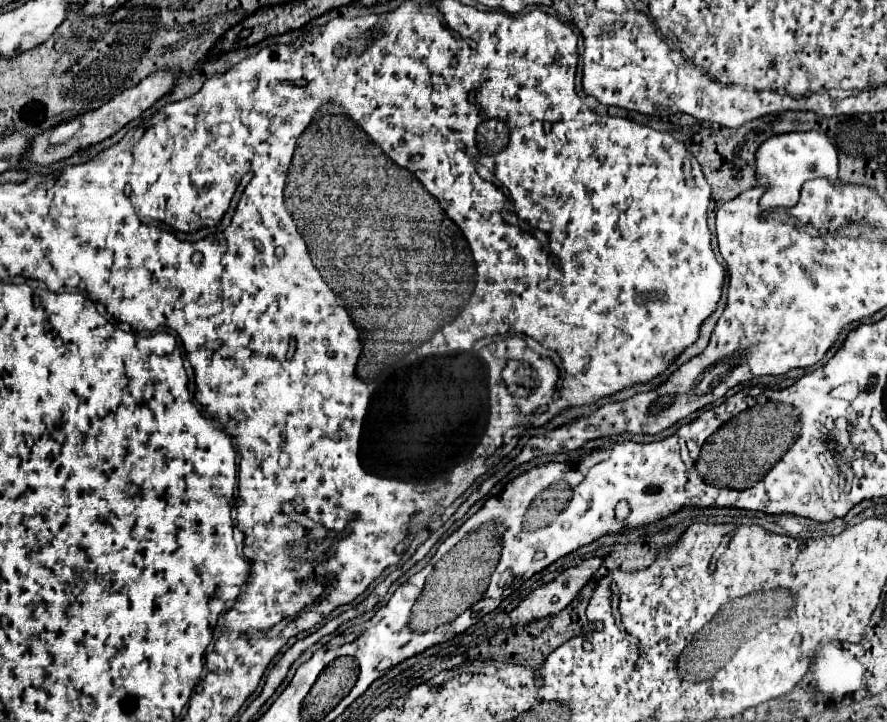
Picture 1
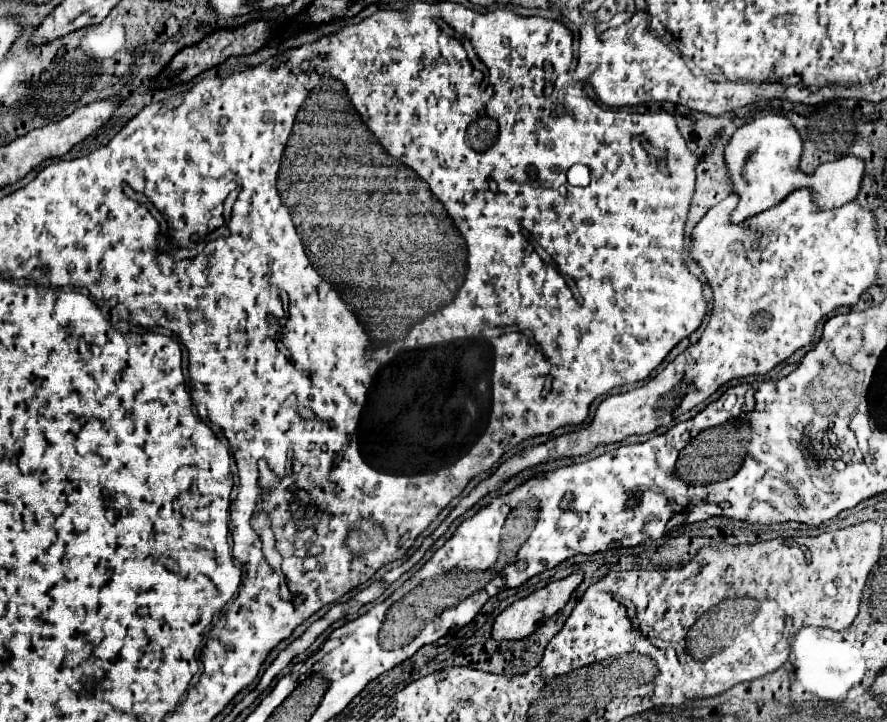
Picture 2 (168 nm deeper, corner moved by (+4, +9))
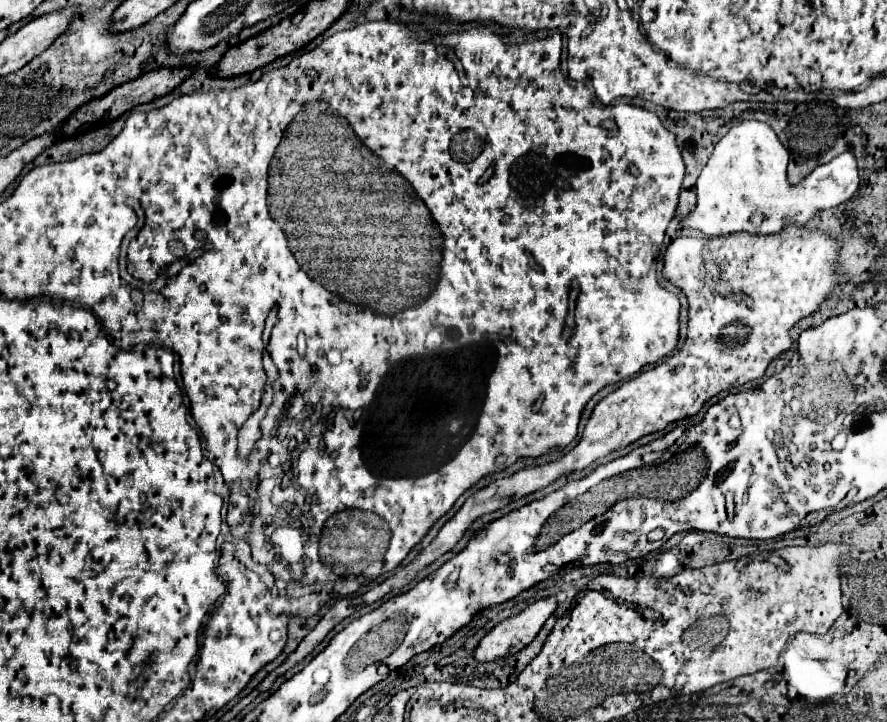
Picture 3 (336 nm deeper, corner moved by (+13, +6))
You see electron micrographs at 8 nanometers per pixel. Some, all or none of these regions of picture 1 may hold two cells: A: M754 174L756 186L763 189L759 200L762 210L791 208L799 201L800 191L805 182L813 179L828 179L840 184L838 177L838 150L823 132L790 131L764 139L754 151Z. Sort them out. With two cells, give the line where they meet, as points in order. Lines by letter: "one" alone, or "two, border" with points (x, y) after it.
A: one

